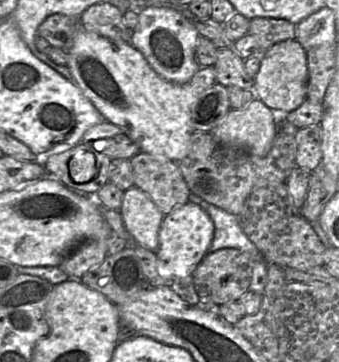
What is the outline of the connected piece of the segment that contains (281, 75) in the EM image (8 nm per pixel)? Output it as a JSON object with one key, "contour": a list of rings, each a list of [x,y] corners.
{"contour":[[[286,40],[274,44],[260,55],[260,68],[254,78],[253,92],[277,115],[284,115],[297,109],[306,99],[308,67],[306,50],[298,41]]]}

